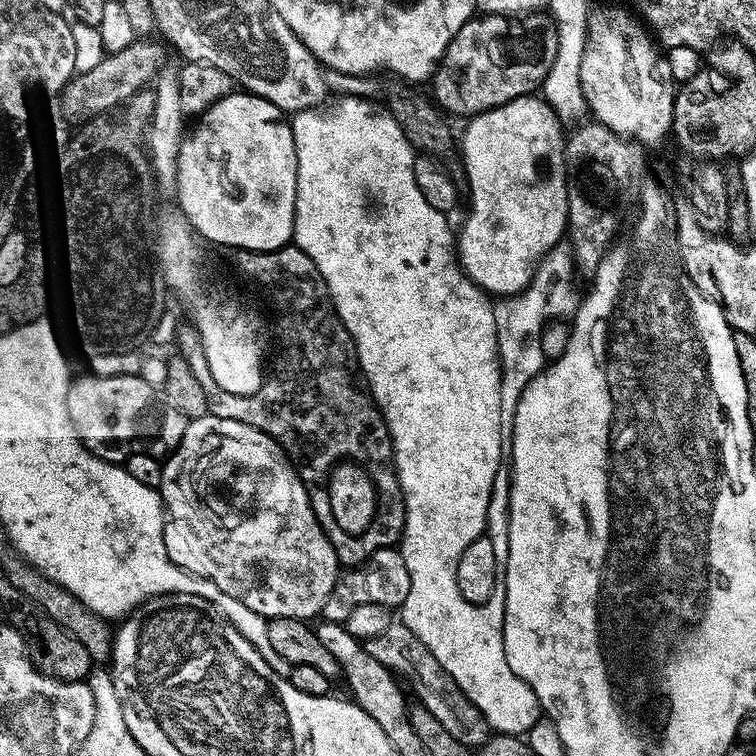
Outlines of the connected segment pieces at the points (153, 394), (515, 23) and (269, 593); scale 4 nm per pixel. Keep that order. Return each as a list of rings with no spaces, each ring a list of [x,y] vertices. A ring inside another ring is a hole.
[[[77,375],[68,387],[68,409],[70,410],[70,422],[74,422],[74,430],[84,445],[98,458],[109,460],[111,464],[127,462],[133,452],[150,452],[153,454],[165,454],[180,439],[183,441],[184,428],[189,427],[190,420],[174,408],[167,395],[151,379],[142,376],[89,376]]]
[[[528,14],[523,18],[510,16],[477,15],[468,20],[454,34],[446,54],[436,67],[435,101],[441,109],[454,115],[471,118],[480,112],[489,112],[492,108],[502,106],[519,96],[535,93],[543,85],[546,74],[550,74],[550,66],[554,66],[554,58],[558,54],[559,34],[556,32],[556,21],[548,14]]]
[[[206,415],[200,420],[192,420],[191,431],[196,431],[198,435],[204,436],[200,441],[189,439],[187,441],[189,452],[170,468],[170,474],[165,475],[164,483],[159,489],[159,494],[164,500],[167,519],[164,521],[164,541],[166,550],[170,558],[178,567],[185,568],[190,574],[206,578],[218,586],[230,598],[238,598],[242,606],[250,606],[259,616],[271,618],[281,616],[282,618],[298,618],[299,620],[311,621],[312,616],[316,616],[325,611],[328,607],[330,594],[336,589],[336,582],[342,575],[342,565],[336,556],[336,548],[330,542],[330,538],[322,530],[318,518],[312,509],[312,503],[308,497],[308,489],[300,480],[300,475],[291,460],[284,455],[280,445],[262,430],[254,426],[246,426],[246,422],[234,422],[230,418],[218,418],[214,415]]]

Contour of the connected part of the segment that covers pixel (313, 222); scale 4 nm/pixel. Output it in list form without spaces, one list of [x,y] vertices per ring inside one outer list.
[[[345,95],[333,112],[325,110],[309,110],[297,112],[291,117],[292,133],[296,142],[296,157],[298,158],[298,190],[296,191],[296,213],[294,214],[294,230],[292,239],[295,247],[300,248],[316,263],[316,268],[322,274],[329,293],[335,303],[340,321],[346,326],[348,335],[357,346],[357,356],[364,379],[372,389],[372,397],[384,415],[388,433],[392,435],[392,450],[396,477],[400,480],[402,511],[404,513],[404,531],[398,541],[398,550],[406,562],[406,570],[410,570],[410,594],[399,609],[398,616],[403,624],[408,626],[425,643],[426,649],[434,654],[446,672],[456,680],[461,689],[482,711],[491,729],[500,734],[527,734],[531,728],[542,719],[542,709],[534,690],[510,670],[510,662],[506,662],[504,611],[487,611],[482,606],[466,602],[462,598],[462,590],[458,590],[458,564],[466,548],[479,536],[485,535],[487,526],[487,507],[490,506],[491,492],[494,490],[496,475],[502,467],[502,378],[500,377],[500,355],[498,354],[498,334],[494,322],[494,304],[489,293],[473,282],[464,271],[458,259],[458,240],[452,236],[452,228],[448,225],[449,217],[445,213],[434,210],[426,198],[422,198],[422,190],[418,190],[418,182],[414,182],[414,162],[417,153],[408,140],[408,135],[398,126],[387,107],[378,104],[375,99],[364,99]]]

